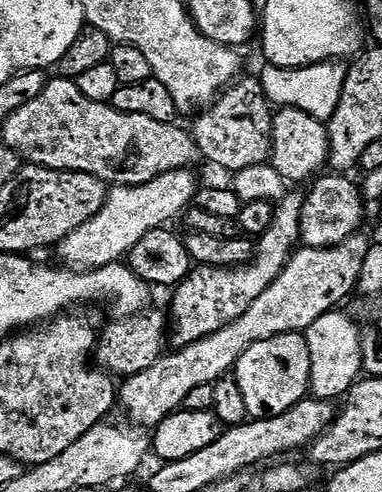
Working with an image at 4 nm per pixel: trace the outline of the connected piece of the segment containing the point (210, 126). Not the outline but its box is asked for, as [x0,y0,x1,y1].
[192,77,274,172]

